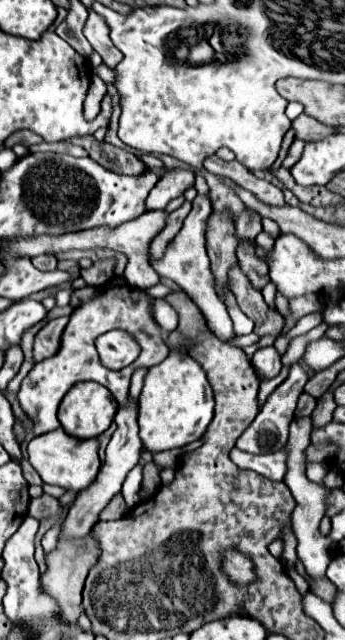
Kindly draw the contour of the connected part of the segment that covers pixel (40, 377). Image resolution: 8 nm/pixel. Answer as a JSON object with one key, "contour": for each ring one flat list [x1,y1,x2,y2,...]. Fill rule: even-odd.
{"contour":[[123,284,123,286,105,288,103,292,99,292,97,296,93,296,91,300,87,300,85,304,81,304,73,310,69,324,63,332,61,348,57,350,57,354,43,362,37,362,33,366,33,370,23,378,23,384,19,390,19,404,27,412,27,416,33,420,33,424,35,424,33,432,37,436,61,426,57,420,57,408,73,384,85,382,85,380,99,382,113,394,117,404,123,406,129,395,131,374,137,368,151,368,165,360,165,356,169,354,169,348,165,348,165,344,161,344,163,332,161,332,161,328,157,328,157,324,153,320,151,306,153,306,153,298,149,298,143,290],[109,330,127,330,129,334,135,336,135,340,141,346,139,358,123,370,109,370,99,360,95,340]]}

